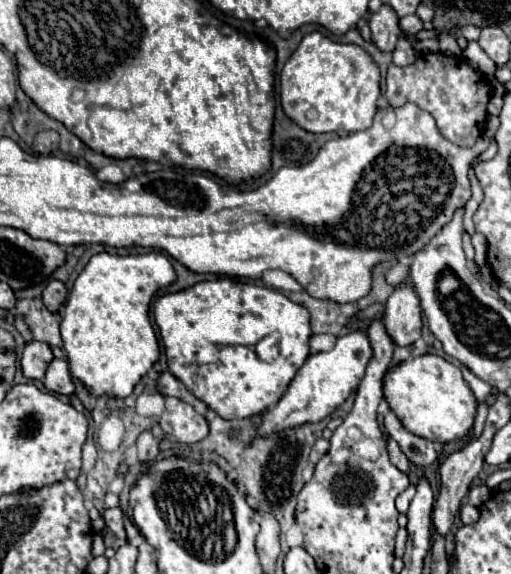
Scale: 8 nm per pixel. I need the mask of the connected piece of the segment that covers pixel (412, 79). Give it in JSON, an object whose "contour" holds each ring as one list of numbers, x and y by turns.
{"contour":[[439,52,425,54,409,66,391,64,385,82,385,98,391,108,399,108,407,102,417,104,435,118,439,132,453,144,469,148,481,136,487,120,489,88,487,80,469,64,459,64,455,58,443,56]]}

